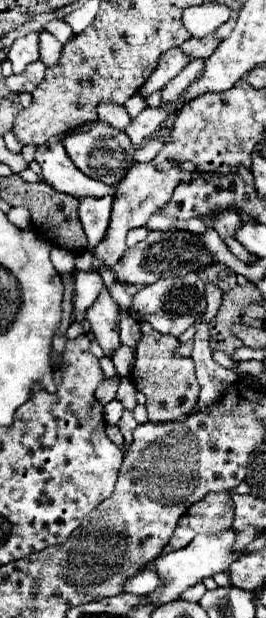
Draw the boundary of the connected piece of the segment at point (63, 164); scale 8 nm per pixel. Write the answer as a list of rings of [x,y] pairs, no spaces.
[[[50,140],[46,146],[38,146],[36,162],[42,166],[44,182],[48,182],[58,192],[76,198],[102,198],[106,194],[116,196],[116,186],[108,186],[84,176],[84,172],[74,166],[70,156],[66,156],[66,148],[62,148],[60,140]]]

